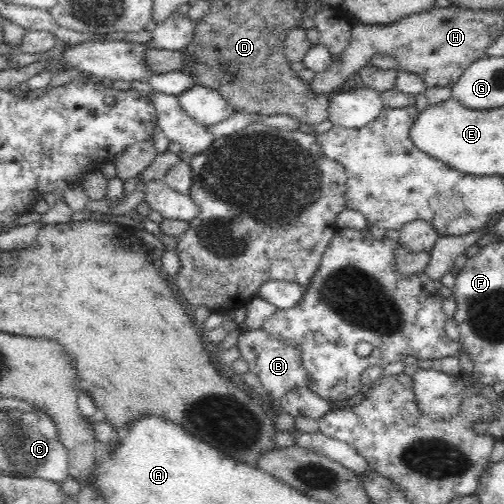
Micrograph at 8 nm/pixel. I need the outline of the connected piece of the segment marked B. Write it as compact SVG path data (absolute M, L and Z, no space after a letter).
M263 329L241 333L235 347L240 352L240 358L247 362L248 370L258 375L259 380L275 400L282 398L292 388L306 387L308 384L308 373L302 367L299 351L292 346L285 346L280 340L271 338Z

